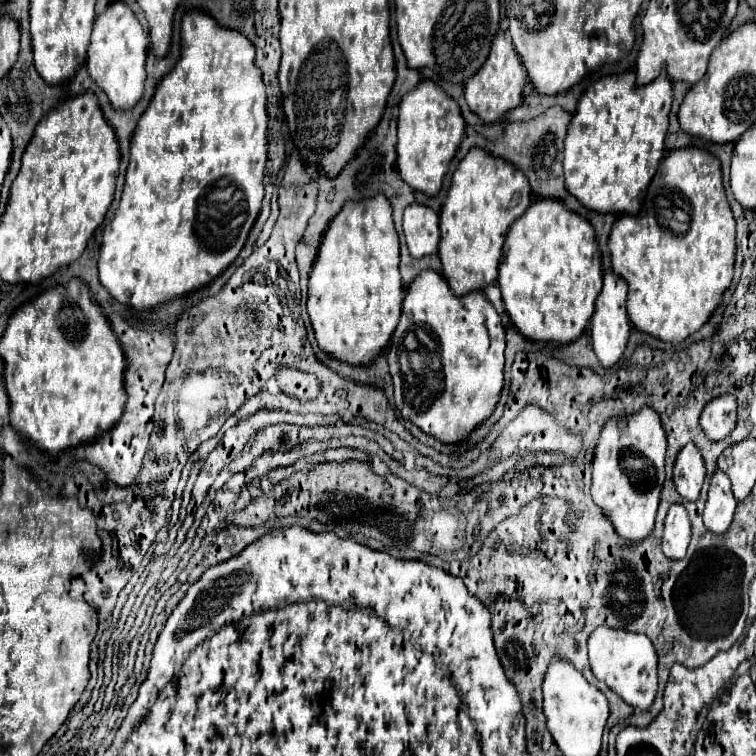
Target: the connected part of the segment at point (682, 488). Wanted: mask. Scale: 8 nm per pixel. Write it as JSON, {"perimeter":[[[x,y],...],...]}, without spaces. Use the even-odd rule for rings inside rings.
{"perimeter":[[[686,444],[674,462],[674,486],[684,500],[696,500],[704,482],[704,462],[694,444]]]}

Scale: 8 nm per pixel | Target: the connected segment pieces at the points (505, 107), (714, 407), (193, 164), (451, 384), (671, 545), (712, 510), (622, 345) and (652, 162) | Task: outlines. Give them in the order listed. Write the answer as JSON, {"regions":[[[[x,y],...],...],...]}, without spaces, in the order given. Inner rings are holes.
{"regions":[[[[498,32],[492,40],[492,48],[484,66],[480,66],[480,70],[472,78],[468,78],[464,86],[464,96],[466,96],[470,110],[490,124],[490,122],[500,120],[510,108],[516,108],[522,102],[524,84],[526,84],[524,64],[520,62],[520,56],[516,54],[512,40],[504,32]]],[[[732,394],[712,398],[700,414],[700,430],[710,442],[726,438],[732,432],[734,424],[736,424],[736,398]]],[[[188,10],[182,14],[180,22],[180,60],[176,66],[158,82],[156,94],[150,100],[150,106],[140,116],[138,126],[134,130],[132,142],[130,142],[130,164],[126,170],[126,184],[122,192],[120,206],[110,220],[110,226],[104,228],[102,234],[102,246],[100,246],[100,258],[98,258],[98,272],[102,286],[110,292],[112,298],[116,298],[122,304],[128,304],[136,310],[148,310],[162,302],[172,300],[174,296],[182,296],[186,292],[198,290],[212,282],[220,272],[224,272],[234,258],[240,254],[246,236],[260,212],[260,202],[264,196],[264,170],[266,170],[266,152],[268,152],[268,114],[266,114],[266,88],[262,82],[260,68],[254,64],[256,48],[240,30],[228,30],[226,26],[220,26],[216,18],[210,18],[208,14],[202,14],[202,10]]],[[[422,270],[406,290],[400,322],[388,346],[388,366],[394,380],[394,398],[400,416],[440,442],[454,444],[486,420],[504,386],[504,326],[488,298],[474,290],[456,296],[446,278],[434,270]]],[[[672,504],[664,520],[662,552],[672,560],[680,560],[686,554],[688,542],[690,542],[688,512],[684,510],[682,504]]],[[[714,470],[710,476],[708,500],[704,508],[704,526],[714,534],[724,534],[732,522],[736,500],[730,490],[728,476],[722,470]]],[[[612,270],[604,272],[604,288],[596,300],[596,310],[590,320],[592,348],[604,368],[614,366],[626,350],[626,342],[628,342],[628,334],[630,334],[630,320],[626,314],[626,290],[628,290],[628,286],[622,278],[618,278]]],[[[624,72],[616,82],[596,82],[580,98],[564,140],[566,188],[584,206],[596,212],[636,214],[648,182],[664,156],[664,136],[672,106],[672,82],[660,74],[646,86],[636,84],[634,72]]]]}

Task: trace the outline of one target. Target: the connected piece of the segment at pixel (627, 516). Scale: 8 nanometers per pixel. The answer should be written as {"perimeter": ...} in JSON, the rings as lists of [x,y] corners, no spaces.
{"perimeter":[[[652,406],[604,424],[592,458],[592,500],[606,512],[618,536],[636,542],[652,532],[664,484],[664,456],[666,432]]]}

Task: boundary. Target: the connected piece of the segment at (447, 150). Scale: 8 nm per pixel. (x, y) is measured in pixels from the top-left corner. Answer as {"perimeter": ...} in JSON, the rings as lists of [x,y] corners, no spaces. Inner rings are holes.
{"perimeter":[[[432,80],[420,82],[412,92],[408,92],[400,102],[398,114],[398,172],[406,184],[414,190],[434,196],[442,188],[442,178],[448,170],[452,156],[456,154],[460,140],[464,136],[466,122],[462,118],[460,106]]]}

